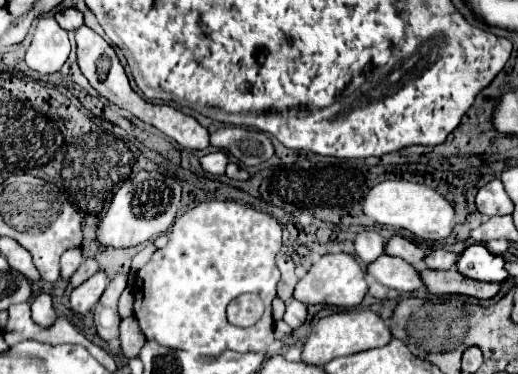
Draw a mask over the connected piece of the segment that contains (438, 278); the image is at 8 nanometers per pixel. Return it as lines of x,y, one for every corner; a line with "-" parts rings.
455,267
449,271
421,271
423,283
433,295
465,295
475,299
493,299
499,293
499,283
485,283
463,277

